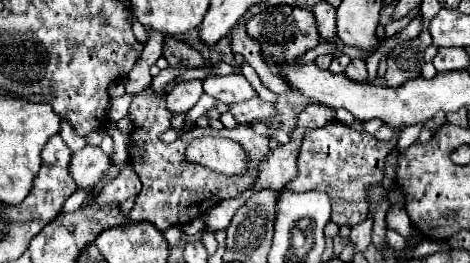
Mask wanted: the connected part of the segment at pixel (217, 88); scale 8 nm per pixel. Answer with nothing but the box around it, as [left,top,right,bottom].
[200,59,256,103]

